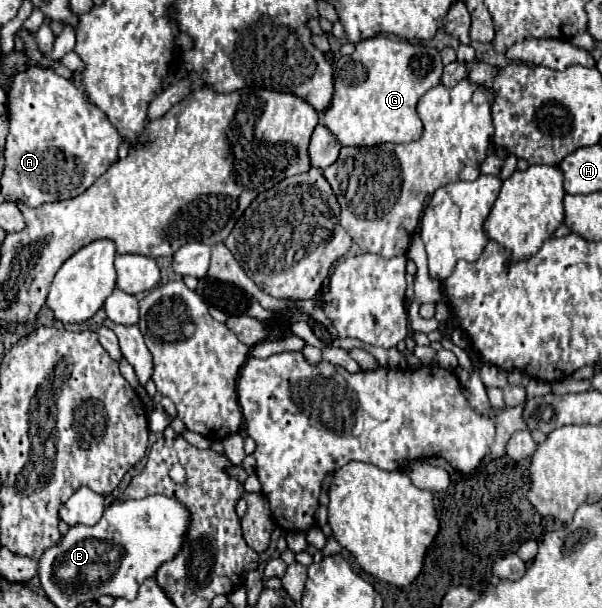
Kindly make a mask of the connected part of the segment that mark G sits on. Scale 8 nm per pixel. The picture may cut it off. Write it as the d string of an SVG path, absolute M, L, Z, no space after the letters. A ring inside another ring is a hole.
M375 36L361 40L351 56L341 56L335 64L335 94L331 108L323 112L325 126L337 136L341 146L377 146L385 142L407 144L423 134L423 122L417 114L419 98L441 82L443 62L435 46L411 44L407 40L391 40L389 36Z

